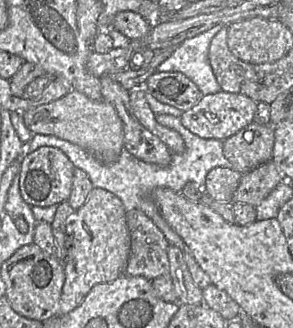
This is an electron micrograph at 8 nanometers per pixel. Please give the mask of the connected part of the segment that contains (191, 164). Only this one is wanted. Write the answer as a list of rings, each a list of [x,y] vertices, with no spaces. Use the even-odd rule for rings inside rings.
[[[166,114],[155,115],[156,121],[170,129],[177,131],[185,142],[183,153],[172,153],[171,162],[168,166],[159,166],[149,164],[134,157],[126,149],[122,151],[118,160],[105,165],[99,162],[89,152],[72,144],[68,141],[59,139],[55,136],[34,135],[31,141],[26,144],[24,154],[32,153],[41,147],[53,147],[60,149],[73,163],[73,165],[84,171],[89,177],[93,188],[106,190],[121,200],[126,211],[139,210],[147,215],[153,223],[159,228],[170,246],[178,247],[184,255],[188,251],[182,238],[173,231],[167,222],[161,216],[154,200],[152,192],[156,188],[168,188],[176,193],[181,193],[187,183],[194,183],[202,193],[201,201],[207,206],[208,194],[205,193],[206,176],[210,170],[216,167],[233,169],[232,164],[223,155],[223,141],[218,139],[204,139],[190,132],[179,120],[178,117],[168,116]]]

